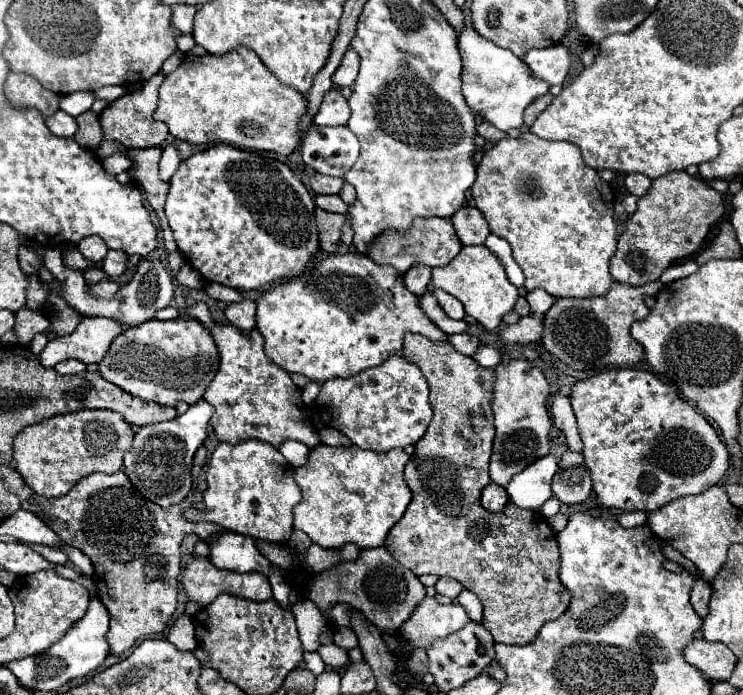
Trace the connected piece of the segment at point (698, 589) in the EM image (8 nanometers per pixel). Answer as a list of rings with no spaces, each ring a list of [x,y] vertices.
[[[697,579],[691,589],[691,605],[701,617],[709,613],[709,599],[711,599],[711,585],[703,579]]]

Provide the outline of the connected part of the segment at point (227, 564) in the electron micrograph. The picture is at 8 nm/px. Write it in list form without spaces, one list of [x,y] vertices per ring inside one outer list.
[[[233,531],[221,533],[211,543],[209,557],[219,569],[229,569],[239,573],[245,573],[245,571],[269,573],[271,569],[271,563],[267,561],[267,557],[261,555],[261,551],[255,547],[255,539],[237,535]]]

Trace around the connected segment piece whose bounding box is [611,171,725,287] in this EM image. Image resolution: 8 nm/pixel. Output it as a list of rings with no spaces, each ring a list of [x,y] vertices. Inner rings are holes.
[[[673,171],[655,179],[649,193],[639,199],[637,211],[627,219],[625,231],[619,237],[617,253],[611,259],[613,279],[631,287],[657,281],[669,265],[693,255],[701,247],[711,225],[715,225],[723,213],[721,193],[705,179],[685,171]]]

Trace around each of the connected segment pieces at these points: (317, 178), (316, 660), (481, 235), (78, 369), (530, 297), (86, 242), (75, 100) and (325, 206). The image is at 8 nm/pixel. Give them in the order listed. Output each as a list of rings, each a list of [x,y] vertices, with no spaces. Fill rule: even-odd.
[[[315,173],[309,179],[309,185],[315,193],[339,193],[343,183],[345,181],[341,177],[329,177],[329,175],[321,175],[321,173]]]
[[[305,653],[305,665],[315,675],[321,675],[325,671],[325,663],[323,663],[323,659],[317,653]]]
[[[461,207],[453,217],[451,223],[457,231],[457,237],[463,245],[483,245],[487,235],[489,235],[489,227],[485,217],[479,213],[479,209],[475,207]]]
[[[67,359],[67,361],[61,361],[55,365],[55,371],[59,375],[75,375],[75,373],[83,373],[85,371],[85,363],[81,361],[75,361],[75,359]]]
[[[543,289],[529,291],[525,299],[527,299],[529,307],[531,307],[531,313],[535,313],[535,315],[545,315],[545,313],[549,311],[549,307],[551,307],[551,305],[557,301],[553,295],[545,293]]]
[[[89,235],[85,237],[81,243],[77,243],[77,249],[81,251],[81,255],[93,263],[97,261],[103,261],[103,257],[107,255],[107,245],[101,237],[97,235]]]
[[[69,93],[69,95],[61,97],[59,107],[63,111],[67,111],[69,115],[77,117],[77,115],[89,111],[91,103],[93,103],[93,93]]]
[[[315,195],[315,205],[323,211],[331,213],[347,213],[349,207],[341,201],[339,195]]]

